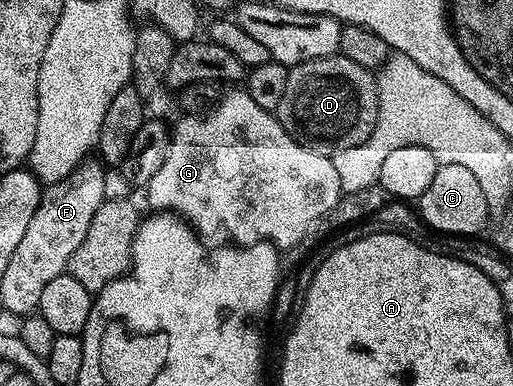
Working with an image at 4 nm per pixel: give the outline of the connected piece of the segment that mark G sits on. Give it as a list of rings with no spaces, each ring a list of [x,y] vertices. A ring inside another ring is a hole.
[[[234,87],[231,89],[234,89],[231,93],[223,92],[217,104],[205,115],[183,116],[181,118],[183,121],[178,126],[173,126],[168,155],[164,155],[164,163],[160,166],[160,171],[156,171],[156,175],[152,175],[149,185],[145,186],[144,193],[146,193],[147,199],[150,200],[151,210],[169,211],[181,217],[183,221],[193,226],[198,236],[203,239],[209,239],[211,242],[214,240],[214,243],[227,241],[238,247],[268,241],[279,250],[291,249],[294,245],[302,244],[304,235],[308,235],[310,228],[314,225],[321,226],[322,221],[329,218],[330,213],[342,200],[344,194],[340,187],[340,178],[337,175],[336,167],[333,160],[325,152],[301,145],[295,137],[288,135],[288,131],[284,131],[284,127],[278,122],[277,116],[271,110],[256,107],[256,102],[246,94],[245,88]]]

